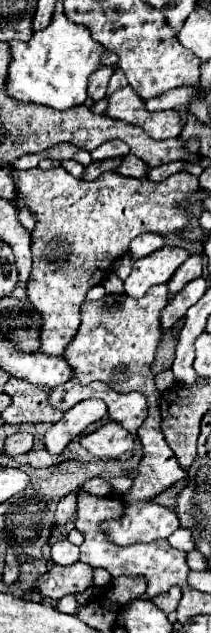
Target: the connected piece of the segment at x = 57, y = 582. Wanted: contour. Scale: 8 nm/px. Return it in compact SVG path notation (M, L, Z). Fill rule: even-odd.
M74 563L72 567L52 567L38 579L38 591L54 601L64 595L78 595L90 589L94 583L94 569L86 563Z

